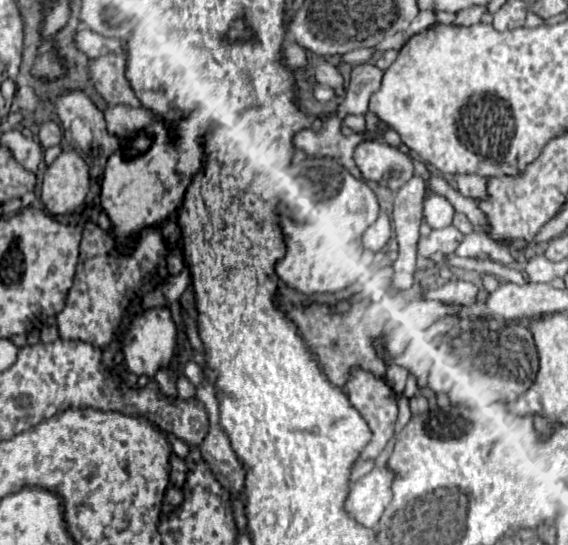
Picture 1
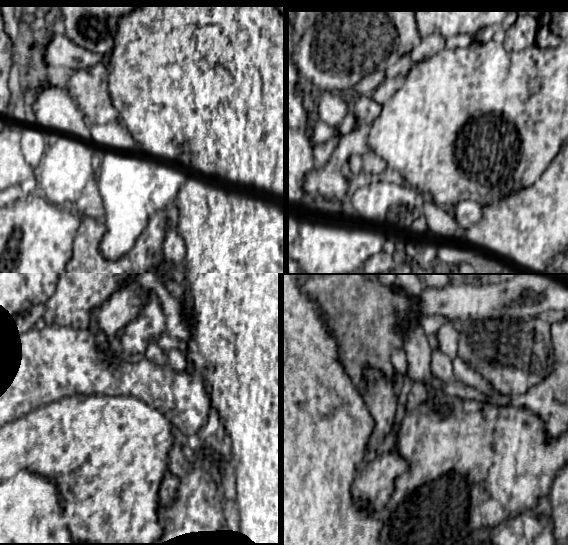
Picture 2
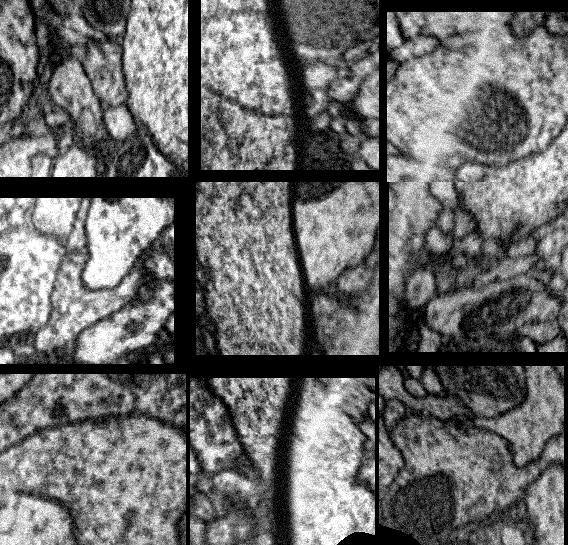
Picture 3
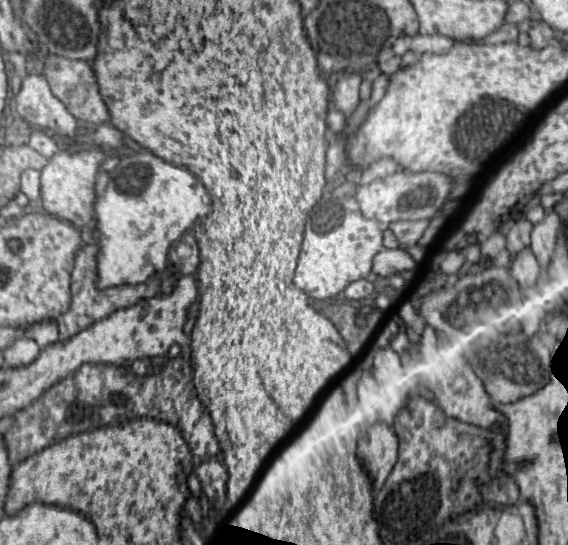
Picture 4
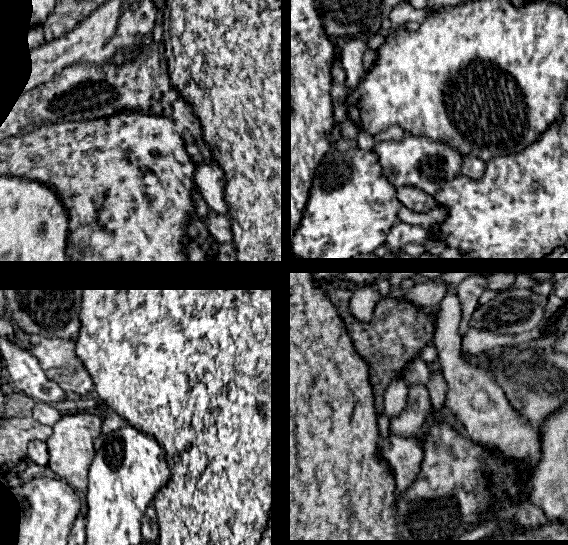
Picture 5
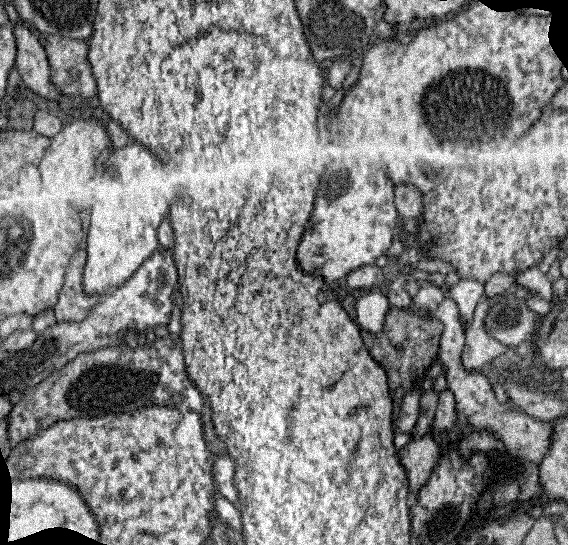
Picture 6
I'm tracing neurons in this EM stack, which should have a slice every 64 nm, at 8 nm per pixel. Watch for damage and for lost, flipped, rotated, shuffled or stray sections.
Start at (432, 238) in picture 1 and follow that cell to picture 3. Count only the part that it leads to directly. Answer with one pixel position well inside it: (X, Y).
(463, 223)

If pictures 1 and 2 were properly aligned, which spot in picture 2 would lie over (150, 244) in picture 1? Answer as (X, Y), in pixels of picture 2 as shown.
(151, 229)

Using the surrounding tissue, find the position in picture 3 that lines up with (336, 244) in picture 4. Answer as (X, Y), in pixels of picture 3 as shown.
(338, 206)

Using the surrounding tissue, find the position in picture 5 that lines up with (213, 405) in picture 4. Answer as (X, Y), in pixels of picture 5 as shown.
(197, 98)

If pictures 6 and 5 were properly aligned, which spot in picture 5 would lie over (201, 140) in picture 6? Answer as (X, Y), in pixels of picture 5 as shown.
(193, 425)

